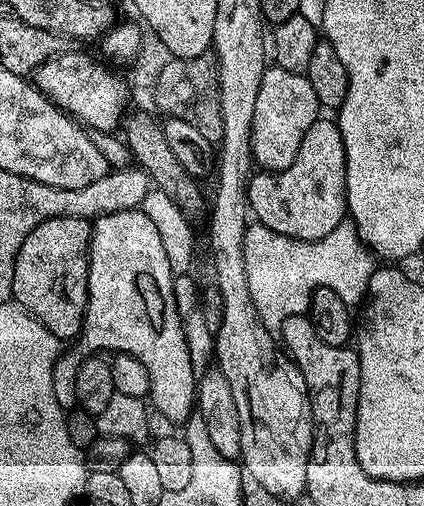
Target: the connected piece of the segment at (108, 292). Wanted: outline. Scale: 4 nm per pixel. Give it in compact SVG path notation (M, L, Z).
M141 208L104 213L92 221L92 242L88 248L88 302L84 312L84 327L80 330L76 343L80 345L73 347L73 354L61 352L54 361L57 370L68 370L68 382L65 385L63 382L62 385L61 402L66 413L77 408L78 359L104 351L100 349L112 349L116 353L134 355L134 359L142 359L142 363L146 363L146 371L150 371L151 404L154 409L156 404L157 411L166 420L184 421L191 413L193 416L198 372L192 366L192 353L188 350L188 337L184 334L185 322L174 303L172 279L170 262L165 248L162 247L161 236L158 235L153 220Z

